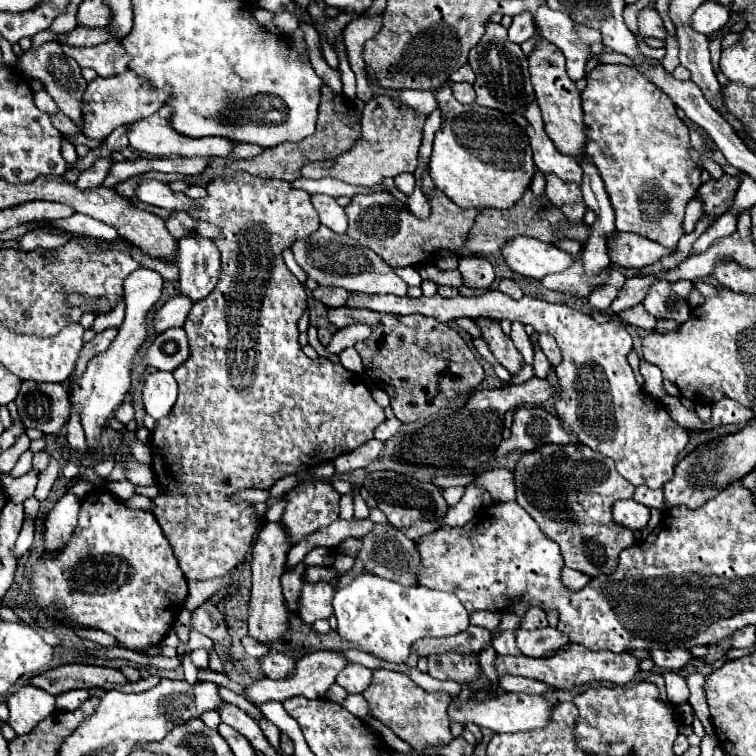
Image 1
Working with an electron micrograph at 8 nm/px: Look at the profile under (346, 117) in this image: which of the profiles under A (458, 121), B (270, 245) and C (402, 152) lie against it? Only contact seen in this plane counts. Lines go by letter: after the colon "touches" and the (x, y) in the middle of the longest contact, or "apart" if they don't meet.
A: apart
B: touches (252, 175)
C: touches (340, 154)

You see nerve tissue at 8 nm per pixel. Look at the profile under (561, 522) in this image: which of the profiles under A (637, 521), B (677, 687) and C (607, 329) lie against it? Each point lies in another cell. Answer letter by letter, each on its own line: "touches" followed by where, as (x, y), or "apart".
A: touches (612, 516)
B: apart
C: touches (614, 463)

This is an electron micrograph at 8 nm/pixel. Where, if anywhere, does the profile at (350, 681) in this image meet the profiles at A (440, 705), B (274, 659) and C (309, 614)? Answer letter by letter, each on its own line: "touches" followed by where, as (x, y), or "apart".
A: touches (369, 683)
B: apart
C: apart

